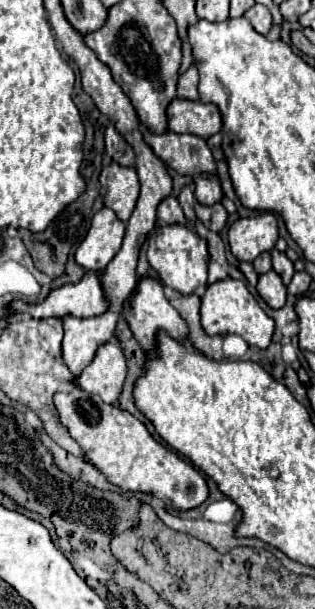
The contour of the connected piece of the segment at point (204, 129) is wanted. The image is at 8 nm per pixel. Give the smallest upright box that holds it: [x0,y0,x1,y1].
[167,98,221,138]

